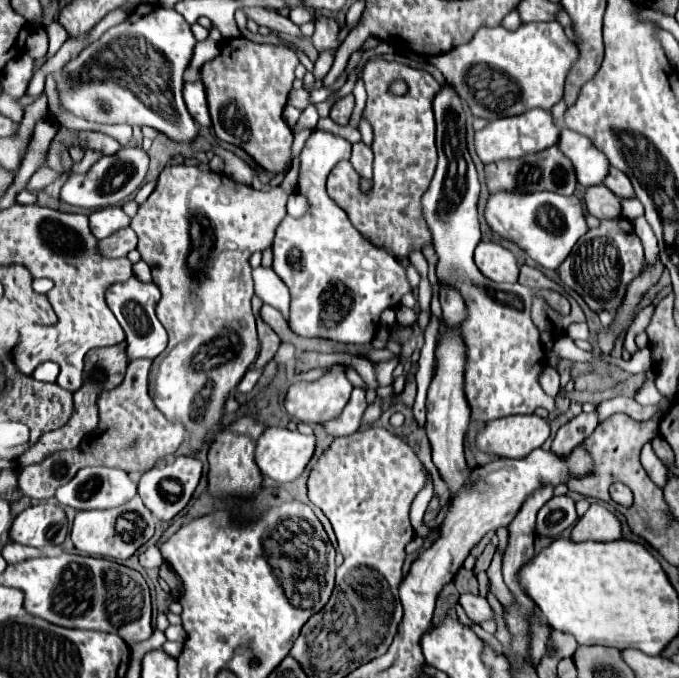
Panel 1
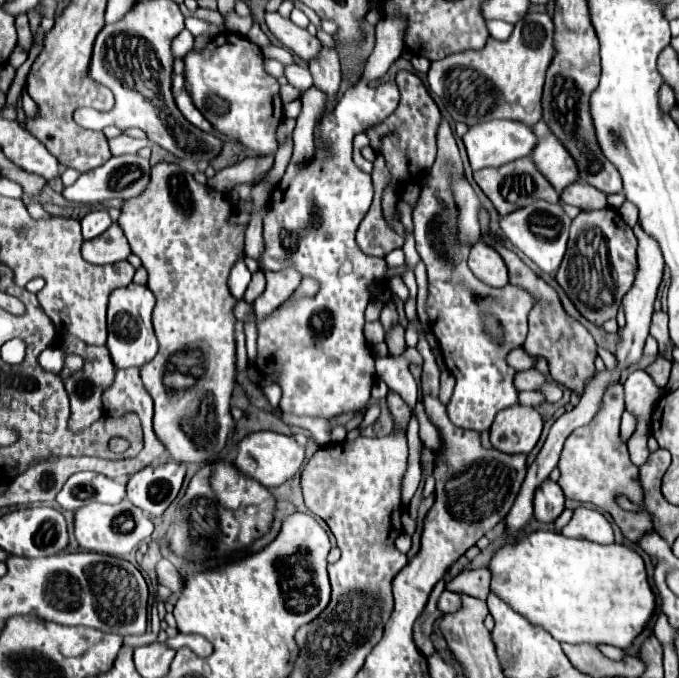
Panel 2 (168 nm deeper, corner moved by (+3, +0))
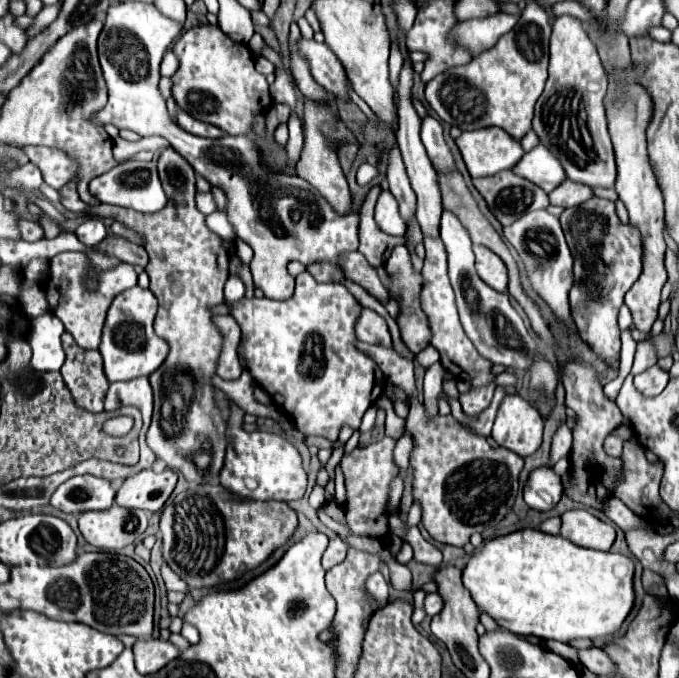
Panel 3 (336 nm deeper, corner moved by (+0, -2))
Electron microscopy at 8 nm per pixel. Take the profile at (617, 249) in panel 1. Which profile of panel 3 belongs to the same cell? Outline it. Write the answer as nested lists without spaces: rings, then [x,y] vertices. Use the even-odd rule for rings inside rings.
[[[591,199],[583,207],[565,209],[561,227],[573,255],[575,283],[569,291],[571,317],[581,337],[599,353],[609,365],[617,367],[619,359],[619,327],[617,313],[629,287],[641,275],[641,235],[631,225],[623,225],[615,213],[615,203],[609,199]]]

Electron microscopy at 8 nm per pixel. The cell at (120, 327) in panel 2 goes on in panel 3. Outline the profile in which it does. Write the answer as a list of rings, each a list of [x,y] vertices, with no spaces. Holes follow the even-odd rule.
[[[139,285],[125,289],[113,299],[107,311],[107,321],[99,345],[99,351],[105,361],[105,375],[111,383],[135,379],[139,375],[147,377],[167,357],[167,343],[163,343],[163,339],[159,339],[153,331],[155,313],[157,313],[155,295],[149,289],[141,289]]]

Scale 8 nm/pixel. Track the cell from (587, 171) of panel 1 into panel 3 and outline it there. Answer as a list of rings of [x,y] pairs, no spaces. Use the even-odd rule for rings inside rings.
[[[537,145],[533,151],[525,153],[513,171],[531,179],[531,183],[537,183],[547,193],[557,189],[567,179],[563,165],[555,159],[555,155],[551,155],[551,151],[547,151],[545,145]]]

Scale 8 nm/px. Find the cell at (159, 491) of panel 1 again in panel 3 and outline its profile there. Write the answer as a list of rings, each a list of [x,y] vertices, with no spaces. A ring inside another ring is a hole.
[[[145,469],[133,477],[127,477],[121,489],[117,491],[115,503],[127,509],[145,509],[159,511],[177,485],[177,473],[165,469],[155,473],[153,469]]]

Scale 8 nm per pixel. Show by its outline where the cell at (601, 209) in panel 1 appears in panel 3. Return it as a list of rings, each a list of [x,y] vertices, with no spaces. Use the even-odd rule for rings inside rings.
[[[565,181],[561,183],[561,187],[557,187],[555,191],[549,193],[551,205],[559,205],[559,207],[579,207],[585,201],[593,199],[593,189],[587,185],[579,185],[575,181]]]

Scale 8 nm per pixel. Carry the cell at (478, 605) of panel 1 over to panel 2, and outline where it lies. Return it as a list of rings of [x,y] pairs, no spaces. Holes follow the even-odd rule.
[[[444,591],[440,597],[438,597],[438,611],[440,613],[454,613],[456,609],[460,609],[460,597],[458,593],[450,593],[450,591]]]

